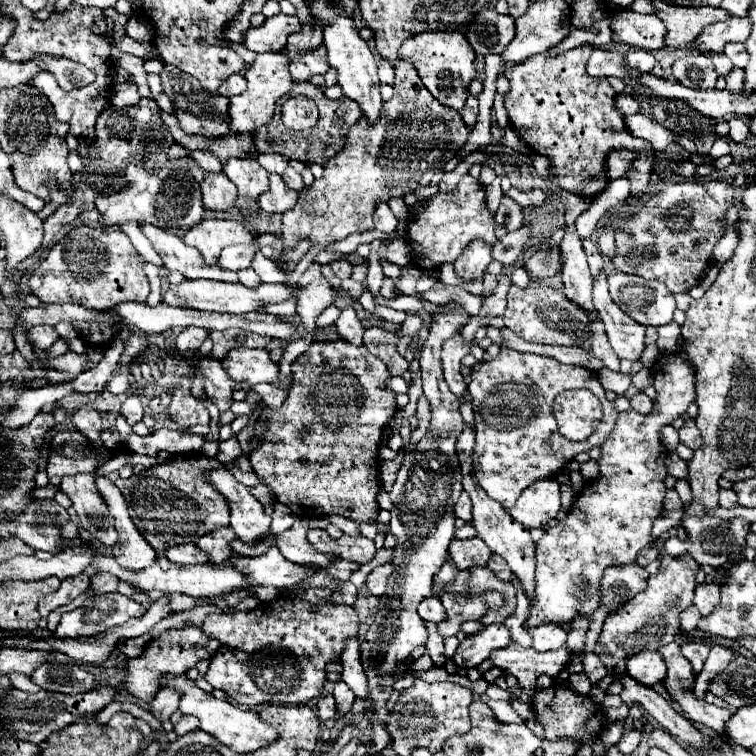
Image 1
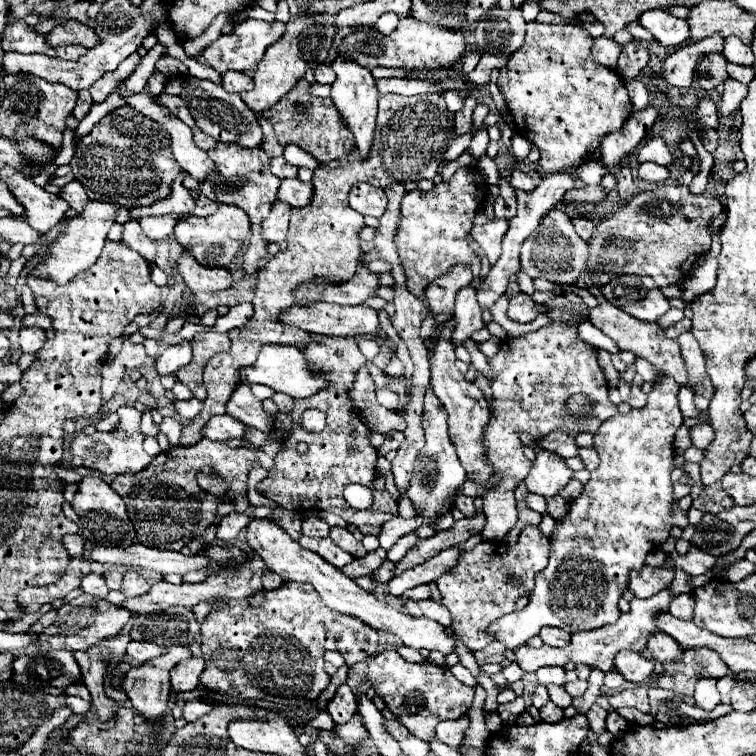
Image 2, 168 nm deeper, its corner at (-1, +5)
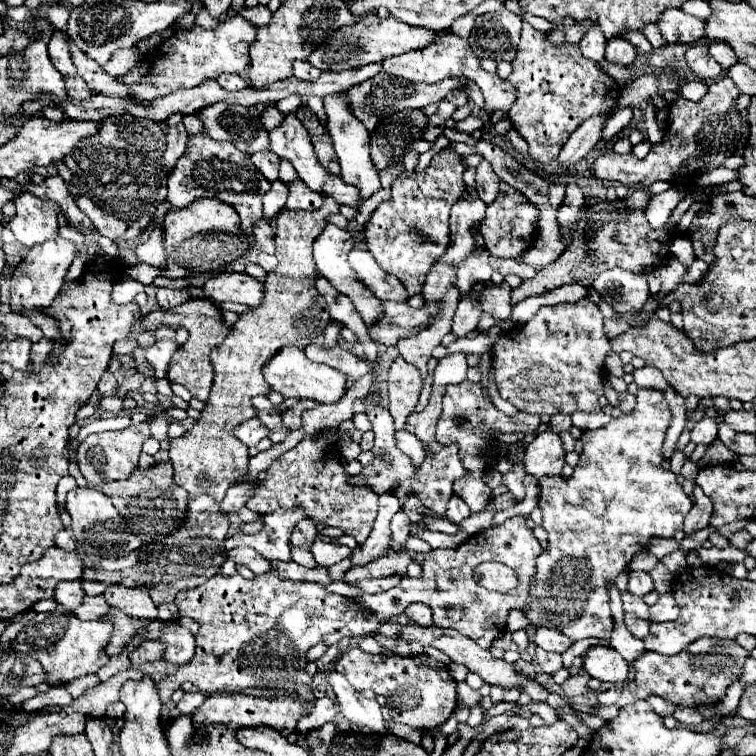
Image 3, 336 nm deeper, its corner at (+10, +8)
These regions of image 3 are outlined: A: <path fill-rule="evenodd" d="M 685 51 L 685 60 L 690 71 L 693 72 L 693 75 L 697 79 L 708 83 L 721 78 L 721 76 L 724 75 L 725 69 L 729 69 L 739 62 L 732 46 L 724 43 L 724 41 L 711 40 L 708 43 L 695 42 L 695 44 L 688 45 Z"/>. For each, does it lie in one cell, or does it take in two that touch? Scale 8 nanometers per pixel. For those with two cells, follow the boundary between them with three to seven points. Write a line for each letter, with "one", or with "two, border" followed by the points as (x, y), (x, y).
A: two, border (707, 43), (706, 46), (709, 54), (721, 66), (723, 71)

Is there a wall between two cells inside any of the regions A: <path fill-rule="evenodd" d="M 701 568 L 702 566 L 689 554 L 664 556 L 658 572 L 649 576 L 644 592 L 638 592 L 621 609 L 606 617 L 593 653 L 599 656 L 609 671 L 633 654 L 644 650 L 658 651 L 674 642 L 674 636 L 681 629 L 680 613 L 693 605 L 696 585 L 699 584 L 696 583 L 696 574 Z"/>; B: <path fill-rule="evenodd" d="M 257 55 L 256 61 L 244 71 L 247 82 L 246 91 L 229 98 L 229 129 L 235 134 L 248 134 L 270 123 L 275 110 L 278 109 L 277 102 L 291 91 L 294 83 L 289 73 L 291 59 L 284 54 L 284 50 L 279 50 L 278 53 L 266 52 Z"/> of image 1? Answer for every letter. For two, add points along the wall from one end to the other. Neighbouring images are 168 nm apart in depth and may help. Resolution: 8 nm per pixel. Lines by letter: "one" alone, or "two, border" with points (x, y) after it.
A: one
B: one

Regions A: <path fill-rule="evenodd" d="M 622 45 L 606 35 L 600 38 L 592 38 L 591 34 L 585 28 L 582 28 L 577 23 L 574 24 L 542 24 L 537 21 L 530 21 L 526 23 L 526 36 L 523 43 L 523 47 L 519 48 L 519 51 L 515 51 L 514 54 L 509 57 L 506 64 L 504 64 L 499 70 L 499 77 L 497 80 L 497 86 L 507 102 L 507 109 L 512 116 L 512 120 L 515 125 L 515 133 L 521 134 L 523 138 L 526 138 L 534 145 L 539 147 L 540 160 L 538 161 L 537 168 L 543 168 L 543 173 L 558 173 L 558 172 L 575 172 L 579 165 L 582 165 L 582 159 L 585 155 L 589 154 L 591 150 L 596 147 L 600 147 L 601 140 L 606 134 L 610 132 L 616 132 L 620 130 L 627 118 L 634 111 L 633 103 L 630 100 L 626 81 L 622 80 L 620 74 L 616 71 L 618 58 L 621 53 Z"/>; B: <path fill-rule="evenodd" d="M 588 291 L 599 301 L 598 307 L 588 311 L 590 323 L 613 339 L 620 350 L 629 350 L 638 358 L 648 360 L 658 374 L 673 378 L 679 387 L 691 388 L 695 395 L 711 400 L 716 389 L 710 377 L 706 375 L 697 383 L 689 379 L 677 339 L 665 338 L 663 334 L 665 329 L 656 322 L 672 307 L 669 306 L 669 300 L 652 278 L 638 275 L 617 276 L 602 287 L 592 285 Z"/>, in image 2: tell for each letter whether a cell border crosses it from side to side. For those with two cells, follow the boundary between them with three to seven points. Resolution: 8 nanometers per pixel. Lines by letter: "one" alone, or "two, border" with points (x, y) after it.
A: two, border (594, 39), (591, 45), (591, 56), (593, 59), (606, 67), (615, 69)
B: two, border (600, 287), (599, 290), (603, 296), (629, 315), (642, 321), (655, 321)

